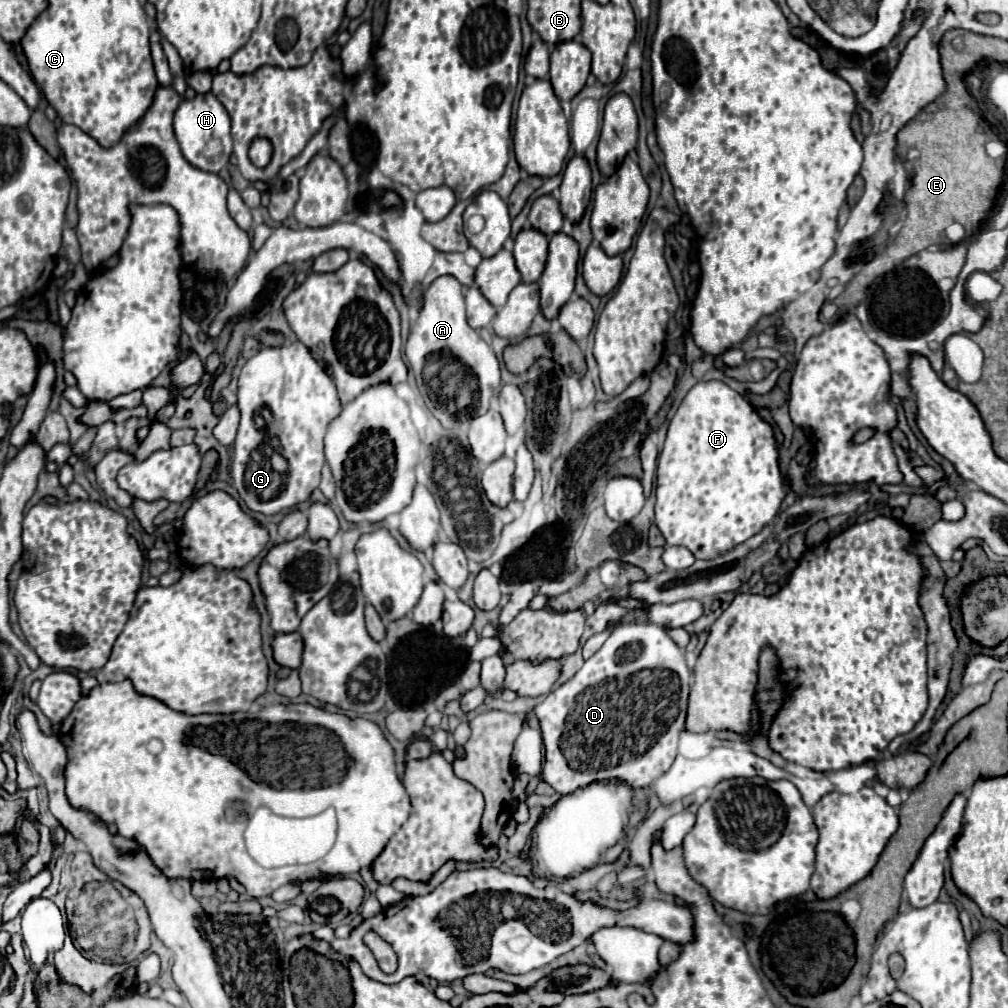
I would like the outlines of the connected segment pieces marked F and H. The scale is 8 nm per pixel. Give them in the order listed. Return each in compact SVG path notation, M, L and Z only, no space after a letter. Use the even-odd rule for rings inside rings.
M699 381L681 401L673 415L665 447L659 455L655 489L655 523L667 545L687 547L695 559L715 559L741 541L759 533L777 515L781 501L789 493L777 463L777 443L773 429L765 423L751 403L723 381Z
M203 93L203 95L195 95L193 99L183 99L181 105L175 111L175 119L173 119L173 129L175 129L175 137L181 145L181 151L185 155L185 159L203 169L203 171L211 171L211 173L219 173L231 157L233 151L233 143L231 143L231 117L227 115L227 109L215 99L213 93ZM209 143L217 143L219 151L217 153L207 153L207 145Z

